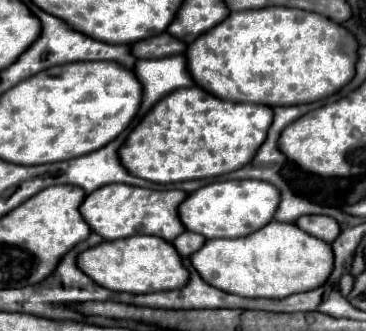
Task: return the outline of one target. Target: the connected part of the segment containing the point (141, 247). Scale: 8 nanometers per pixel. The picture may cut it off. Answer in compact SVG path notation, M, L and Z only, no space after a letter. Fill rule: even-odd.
M134 235L128 239L102 241L78 255L78 269L86 273L94 283L110 291L150 293L162 289L180 289L188 281L188 271L182 267L176 249L158 237Z

